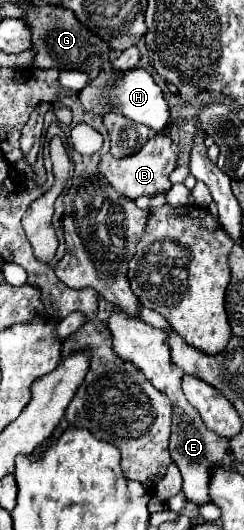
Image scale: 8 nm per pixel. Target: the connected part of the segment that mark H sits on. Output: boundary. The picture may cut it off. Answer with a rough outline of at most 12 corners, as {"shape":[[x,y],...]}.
{"shape":[[106,66],[80,92],[84,110],[162,134],[174,122],[160,86],[142,68]]}

